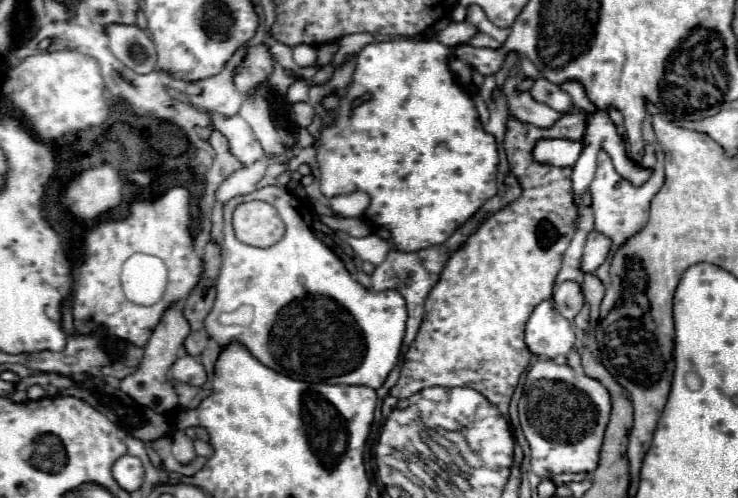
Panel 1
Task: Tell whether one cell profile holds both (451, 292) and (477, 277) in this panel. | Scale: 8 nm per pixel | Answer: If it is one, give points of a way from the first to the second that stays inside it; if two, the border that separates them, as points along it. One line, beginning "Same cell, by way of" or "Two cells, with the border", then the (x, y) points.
Same cell, by way of (464, 287)

